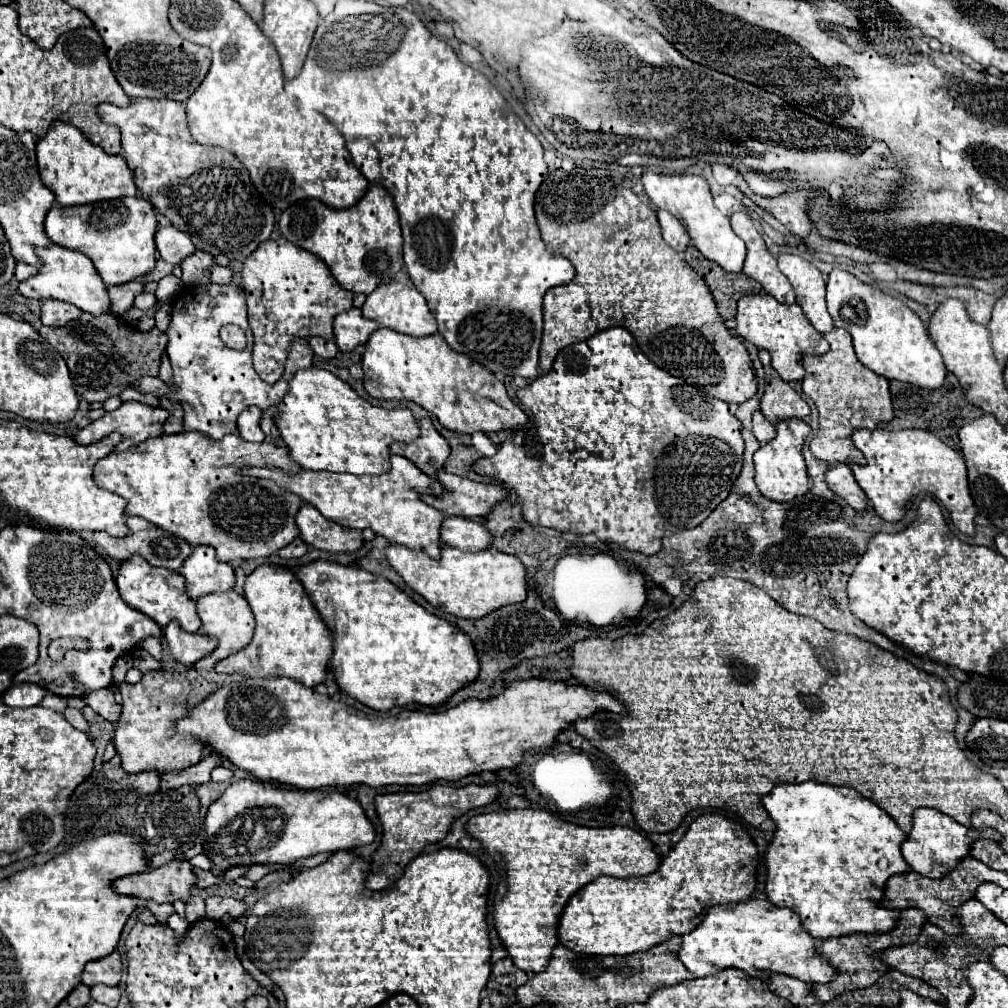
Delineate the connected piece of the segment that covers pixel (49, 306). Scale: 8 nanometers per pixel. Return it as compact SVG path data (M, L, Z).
M46 299L42 301L42 323L50 325L50 327L64 327L68 321L74 321L80 317L80 309L70 305L70 303L62 303L58 299Z

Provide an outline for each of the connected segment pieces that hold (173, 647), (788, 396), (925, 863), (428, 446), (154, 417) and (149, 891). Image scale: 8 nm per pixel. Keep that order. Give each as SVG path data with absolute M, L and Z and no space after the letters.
M170 621L164 631L164 641L170 655L184 665L194 665L202 657L214 651L218 641L214 637L206 637L202 633L186 633L178 625L178 621Z
M760 351L760 361L766 373L766 391L760 403L760 411L770 423L778 423L782 419L798 417L804 419L810 415L810 405L786 383L770 365L770 353Z
M916 809L914 811L914 827L908 835L908 841L904 841L904 845L902 845L902 855L904 855L906 863L920 875L926 875L932 879L942 879L950 873L950 869L954 871L954 867L964 857L970 855L970 849L972 849L974 841L978 841L978 839L1002 841L1002 835L994 829L982 829L982 831L968 829L968 827L960 825L958 821L954 821L952 817L948 817L946 813L936 811L936 809Z
M424 417L420 419L420 439L408 445L394 443L392 453L410 459L426 475L436 475L450 455L450 443L434 429L432 421Z
M126 401L122 403L120 409L106 413L102 419L92 421L86 429L78 431L74 439L82 445L90 445L118 431L124 435L124 441L116 447L116 451L124 451L146 441L148 437L162 435L164 433L162 427L168 417L170 413L162 407L150 407L138 401Z
M172 861L170 865L122 877L114 883L114 889L120 895L132 895L140 899L154 899L156 903L174 903L190 901L196 875L188 861Z

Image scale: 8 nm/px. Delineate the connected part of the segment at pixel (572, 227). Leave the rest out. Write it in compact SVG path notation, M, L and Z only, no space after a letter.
M598 161L580 163L570 173L556 169L544 179L536 193L536 219L546 247L570 259L576 269L576 275L570 283L552 287L544 295L544 337L540 347L540 367L548 373L562 347L580 343L608 327L624 327L634 335L642 353L670 375L680 377L688 385L694 385L720 401L748 401L758 389L758 379L742 339L728 331L724 319L718 315L708 285L684 261L682 253L670 249L664 243L656 211L626 187L624 175L618 169L618 165Z

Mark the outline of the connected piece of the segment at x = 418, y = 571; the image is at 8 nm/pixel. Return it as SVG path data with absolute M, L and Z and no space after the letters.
M390 545L386 549L390 565L404 577L404 581L420 593L432 607L464 619L482 619L484 615L526 599L526 567L514 555L502 551L466 553L444 545L442 557L432 559L424 551L414 551L404 545Z

